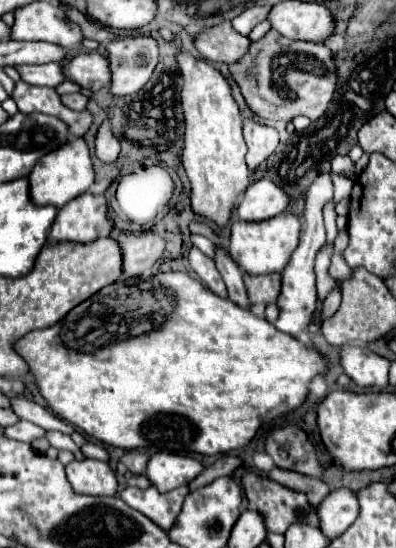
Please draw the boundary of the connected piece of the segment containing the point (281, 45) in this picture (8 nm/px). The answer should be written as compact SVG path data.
M270 30L258 42L252 42L246 56L242 56L240 62L230 64L230 74L256 116L284 122L290 122L296 116L320 120L334 102L338 80L334 54L324 44L288 40L276 30Z

